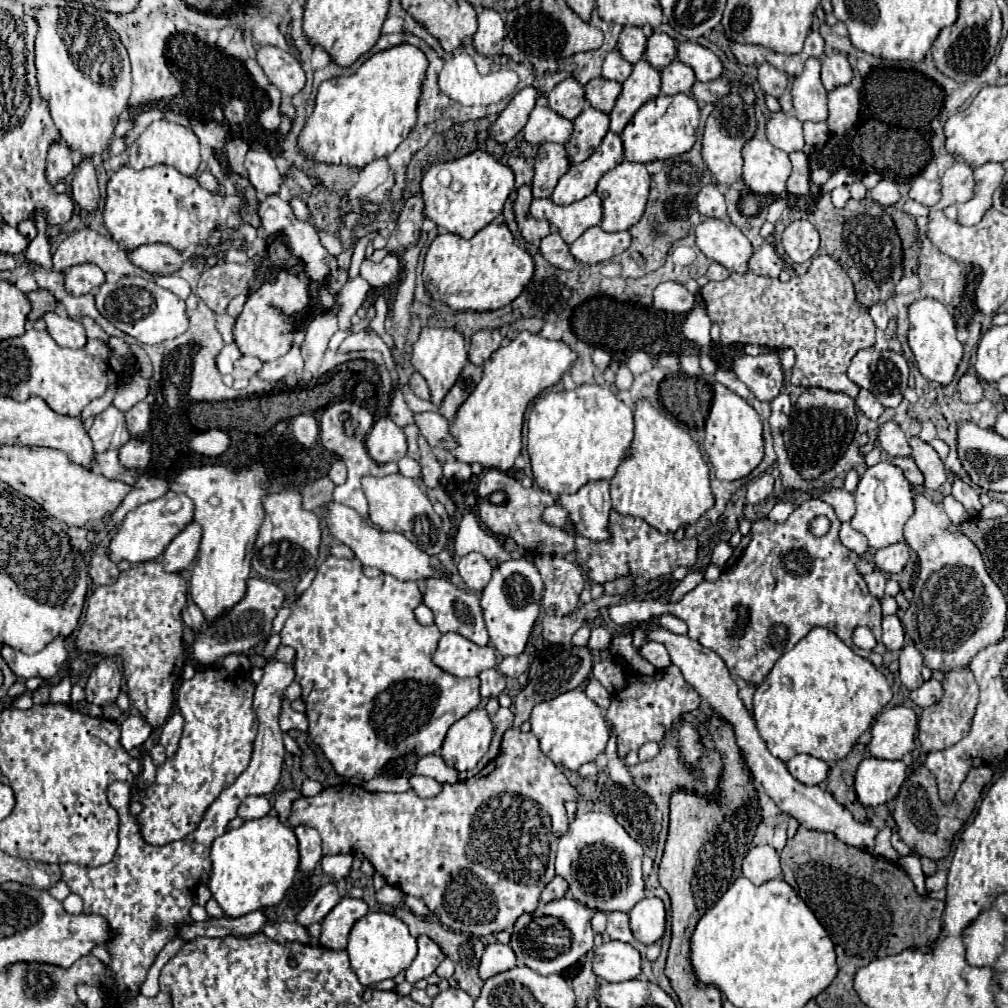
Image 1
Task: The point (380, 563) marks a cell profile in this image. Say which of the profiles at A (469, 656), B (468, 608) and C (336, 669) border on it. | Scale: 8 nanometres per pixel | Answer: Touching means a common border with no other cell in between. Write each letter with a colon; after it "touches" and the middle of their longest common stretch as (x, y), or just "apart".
A: apart
B: touches (438, 578)
C: touches (397, 578)

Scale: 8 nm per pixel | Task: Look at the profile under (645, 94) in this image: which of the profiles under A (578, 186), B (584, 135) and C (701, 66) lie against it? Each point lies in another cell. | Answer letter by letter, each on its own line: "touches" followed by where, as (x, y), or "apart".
A: touches (614, 132)
B: touches (608, 121)
C: apart

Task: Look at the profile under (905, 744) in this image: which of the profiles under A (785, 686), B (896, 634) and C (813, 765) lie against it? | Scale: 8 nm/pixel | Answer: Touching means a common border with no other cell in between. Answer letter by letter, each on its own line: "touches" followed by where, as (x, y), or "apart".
A: touches (875, 717)
B: apart
C: apart

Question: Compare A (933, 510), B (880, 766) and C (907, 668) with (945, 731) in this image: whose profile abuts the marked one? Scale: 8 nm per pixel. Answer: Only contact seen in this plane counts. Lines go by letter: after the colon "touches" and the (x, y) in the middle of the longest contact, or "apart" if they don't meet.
A: touches (954, 669)
B: apart
C: apart

